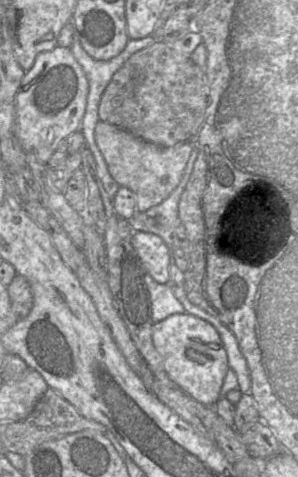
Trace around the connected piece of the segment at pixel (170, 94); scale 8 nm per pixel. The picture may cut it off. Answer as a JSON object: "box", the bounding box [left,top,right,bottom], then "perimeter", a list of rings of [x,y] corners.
{"box":[98,41,208,148],"perimeter":[[[156,41],[132,54],[114,73],[101,95],[98,117],[99,121],[123,129],[136,138],[169,148],[195,140],[205,121],[207,107],[208,89],[204,69],[195,65],[190,58],[179,55],[173,49],[172,43]]]}

